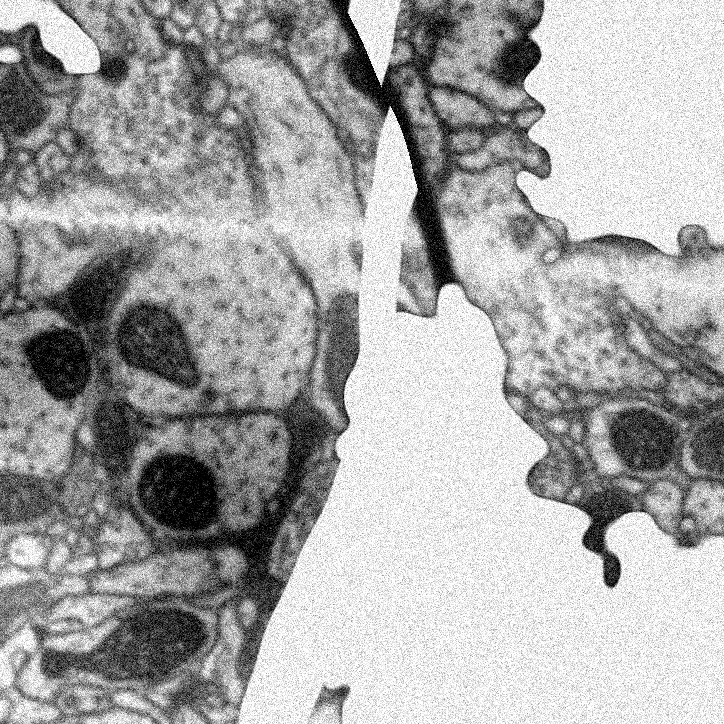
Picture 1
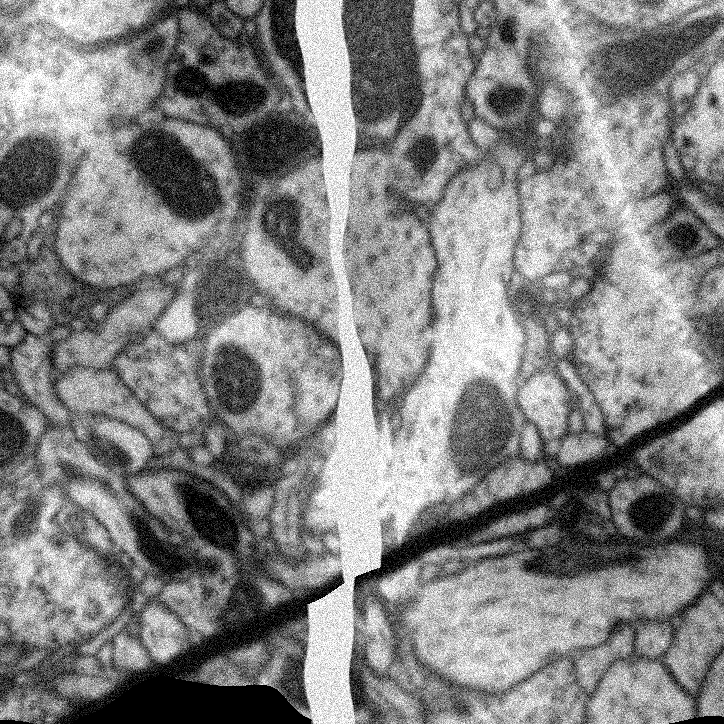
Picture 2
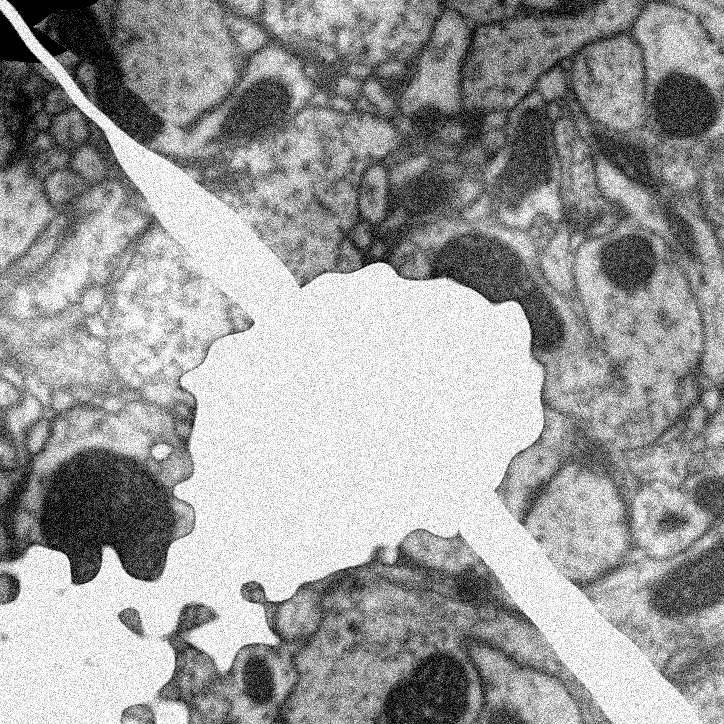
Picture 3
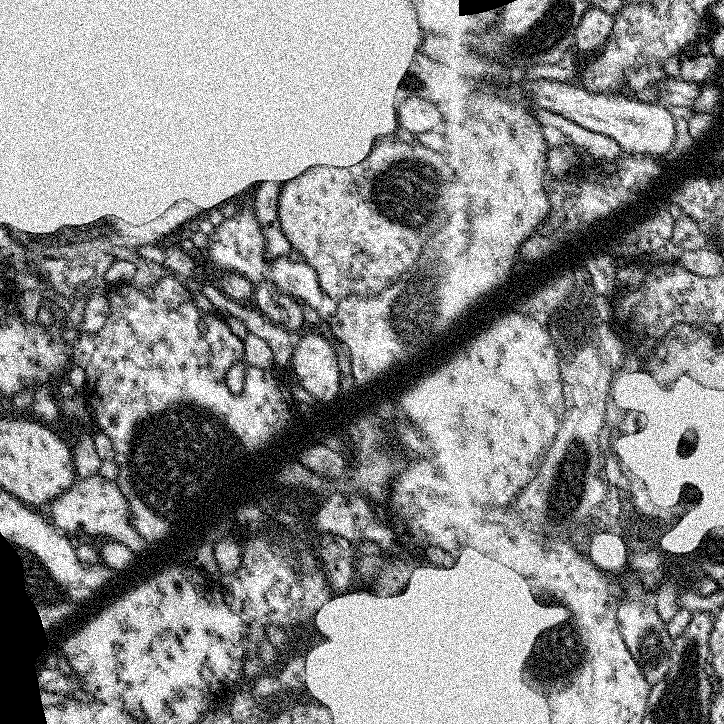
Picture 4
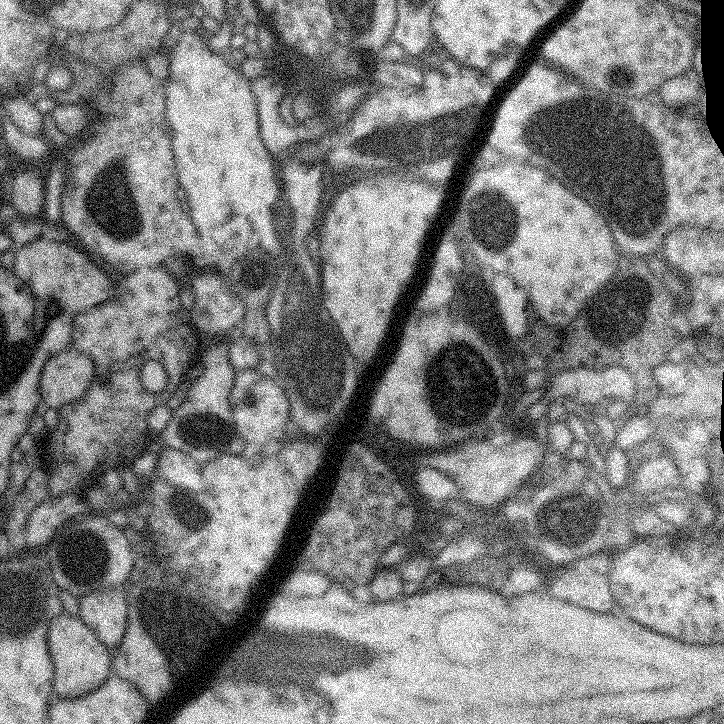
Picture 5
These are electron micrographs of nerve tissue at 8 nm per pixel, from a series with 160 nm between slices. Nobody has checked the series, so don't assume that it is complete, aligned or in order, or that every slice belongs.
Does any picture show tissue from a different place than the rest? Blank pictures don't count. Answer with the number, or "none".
none

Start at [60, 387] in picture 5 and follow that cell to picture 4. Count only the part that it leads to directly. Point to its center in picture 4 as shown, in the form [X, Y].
[94, 506]

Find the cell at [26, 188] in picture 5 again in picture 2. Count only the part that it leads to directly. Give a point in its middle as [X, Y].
[720, 222]

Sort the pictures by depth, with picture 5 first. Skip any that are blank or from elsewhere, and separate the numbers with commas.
5, 1, 2, 4, 3

